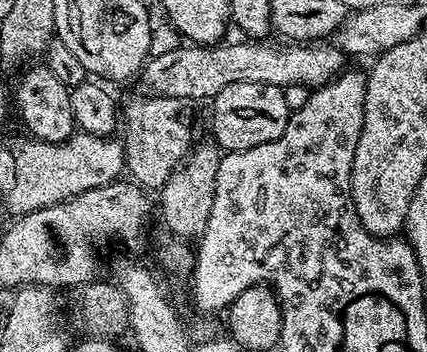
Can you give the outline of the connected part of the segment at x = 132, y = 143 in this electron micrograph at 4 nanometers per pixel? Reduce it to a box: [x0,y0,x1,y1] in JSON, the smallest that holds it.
[122,94,193,190]

